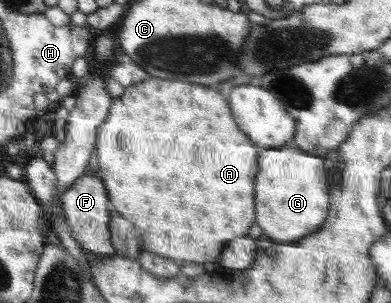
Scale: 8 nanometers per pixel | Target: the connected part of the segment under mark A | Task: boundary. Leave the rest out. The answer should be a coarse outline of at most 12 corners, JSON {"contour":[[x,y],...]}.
{"contour":[[151,77],[97,132],[147,251],[218,262],[261,149],[223,95]]}

